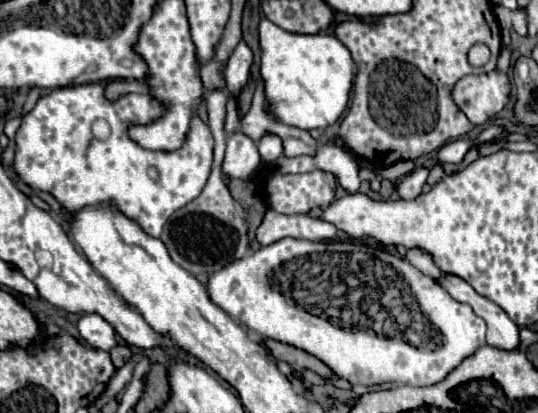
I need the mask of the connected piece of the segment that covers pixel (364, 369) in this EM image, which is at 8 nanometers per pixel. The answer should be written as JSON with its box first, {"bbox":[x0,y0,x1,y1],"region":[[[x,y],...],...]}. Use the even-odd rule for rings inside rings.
{"bbox":[208,238,486,386],"region":[[[282,238],[270,246],[262,246],[260,250],[224,266],[220,272],[210,274],[208,294],[214,304],[218,304],[226,314],[236,318],[246,328],[254,330],[262,338],[272,338],[278,342],[292,344],[300,350],[306,350],[308,354],[322,360],[334,374],[348,380],[350,384],[368,386],[368,384],[390,382],[390,384],[408,384],[408,386],[432,386],[432,384],[442,382],[464,358],[472,356],[480,346],[486,344],[484,320],[476,316],[470,306],[456,302],[434,278],[424,276],[420,270],[416,270],[410,262],[406,262],[396,252],[374,250],[364,244],[354,244],[354,242],[310,242],[310,240],[298,240],[298,238]]]}

